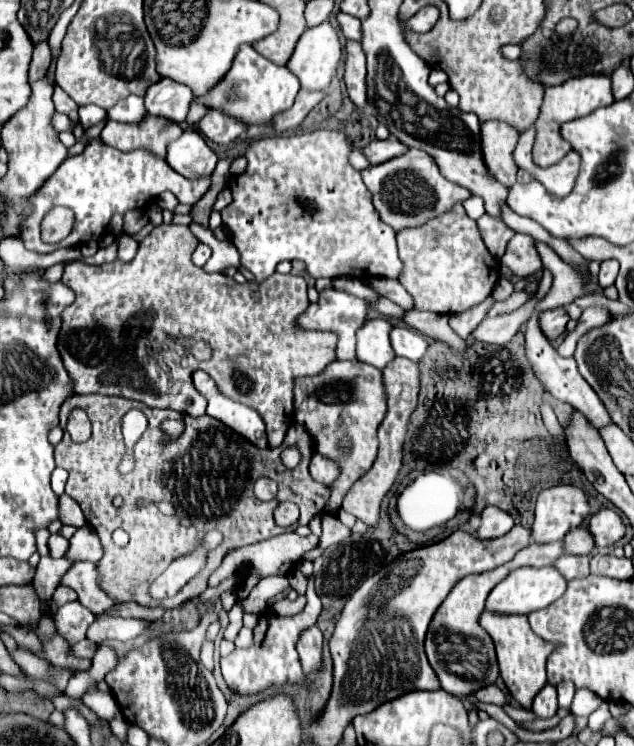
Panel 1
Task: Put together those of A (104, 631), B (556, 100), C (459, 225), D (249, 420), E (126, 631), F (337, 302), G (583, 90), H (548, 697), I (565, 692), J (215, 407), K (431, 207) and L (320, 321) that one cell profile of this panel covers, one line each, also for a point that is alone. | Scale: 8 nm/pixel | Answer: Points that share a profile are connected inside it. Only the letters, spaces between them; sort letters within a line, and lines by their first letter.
A E
B G
C
D J
F L
H
I
K

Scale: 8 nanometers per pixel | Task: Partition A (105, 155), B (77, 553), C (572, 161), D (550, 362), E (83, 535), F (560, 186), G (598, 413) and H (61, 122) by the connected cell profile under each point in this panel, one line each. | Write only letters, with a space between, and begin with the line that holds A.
A
B E
C F
D G
H

